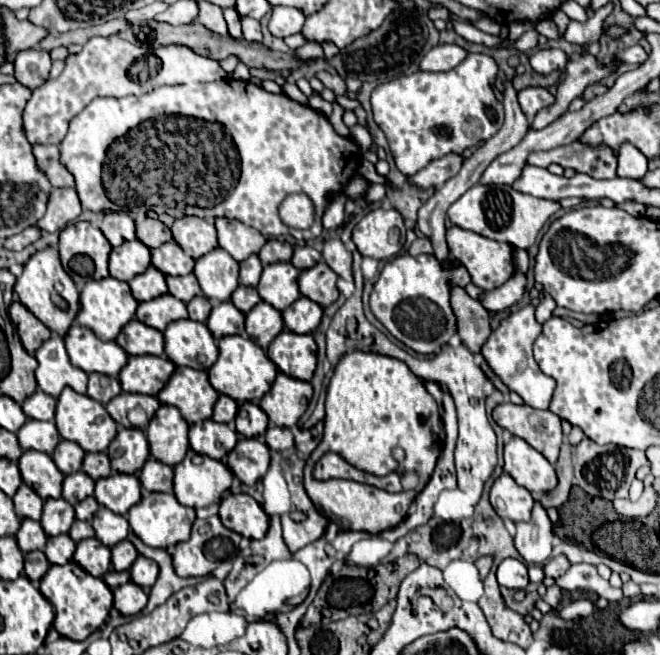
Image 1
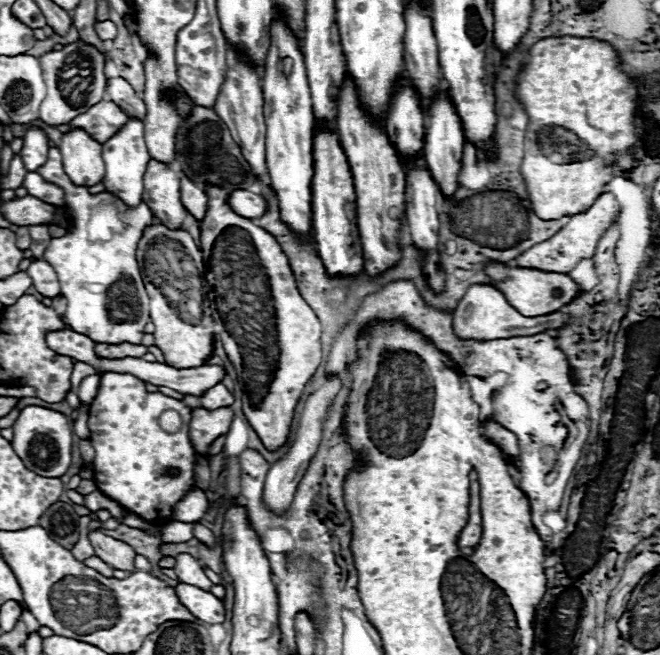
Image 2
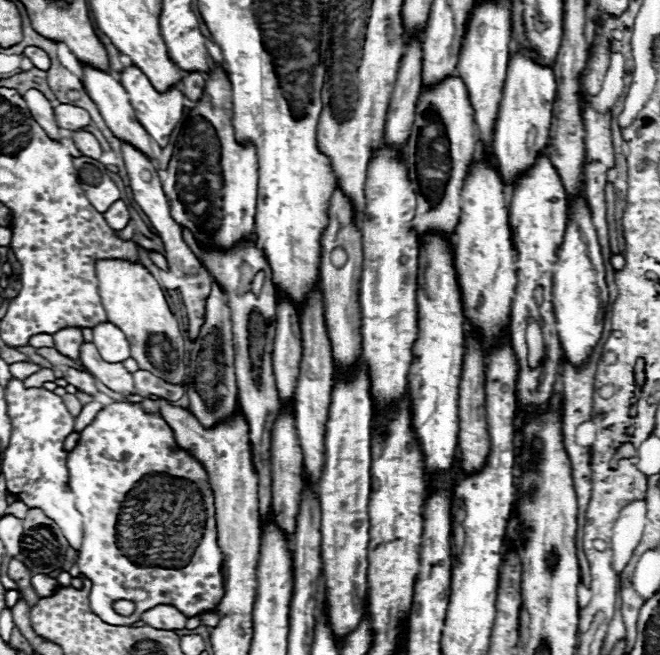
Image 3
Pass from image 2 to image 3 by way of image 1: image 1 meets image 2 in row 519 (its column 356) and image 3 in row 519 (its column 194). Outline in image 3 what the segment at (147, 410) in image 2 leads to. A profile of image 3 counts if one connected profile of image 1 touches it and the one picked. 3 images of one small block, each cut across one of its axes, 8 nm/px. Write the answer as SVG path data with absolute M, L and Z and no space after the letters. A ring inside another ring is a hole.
M112 402L112 404L108 404L106 408L102 408L98 412L94 422L88 424L80 432L80 440L78 440L76 448L68 454L68 464L66 466L68 466L68 472L70 472L70 490L76 496L76 508L84 518L84 542L82 542L76 564L80 568L80 574L92 582L90 610L96 616L100 616L102 620L106 620L108 624L114 624L114 626L130 626L130 624L140 620L140 614L146 612L146 608L154 608L154 604L174 604L188 618L198 616L200 612L206 612L206 610L214 610L218 606L218 602L224 596L224 582L222 582L222 572L220 572L222 552L220 552L218 536L216 536L214 492L212 492L206 468L188 450L184 450L176 444L174 432L168 426L168 422L162 418L160 412L154 412L154 414L144 412L144 408L136 402ZM116 600L132 600L136 604L134 614L130 614L130 616L116 614L114 612L114 602Z

